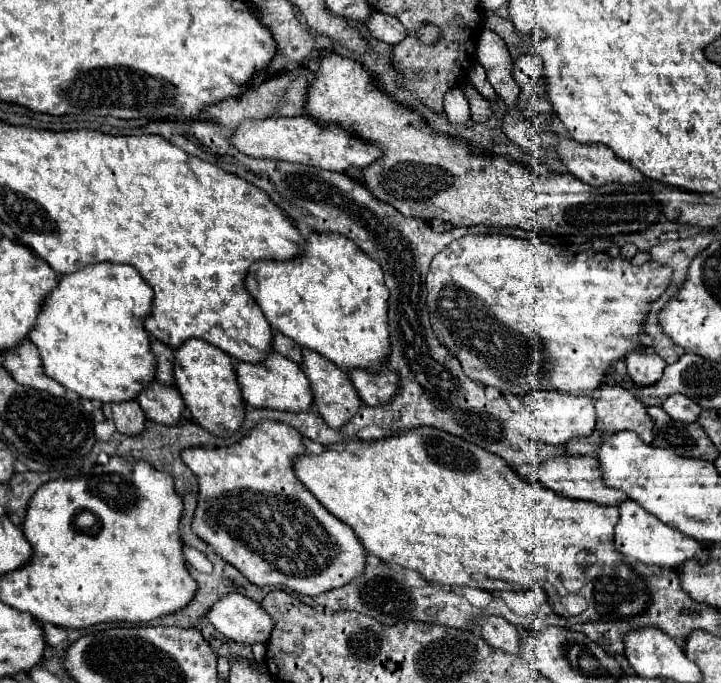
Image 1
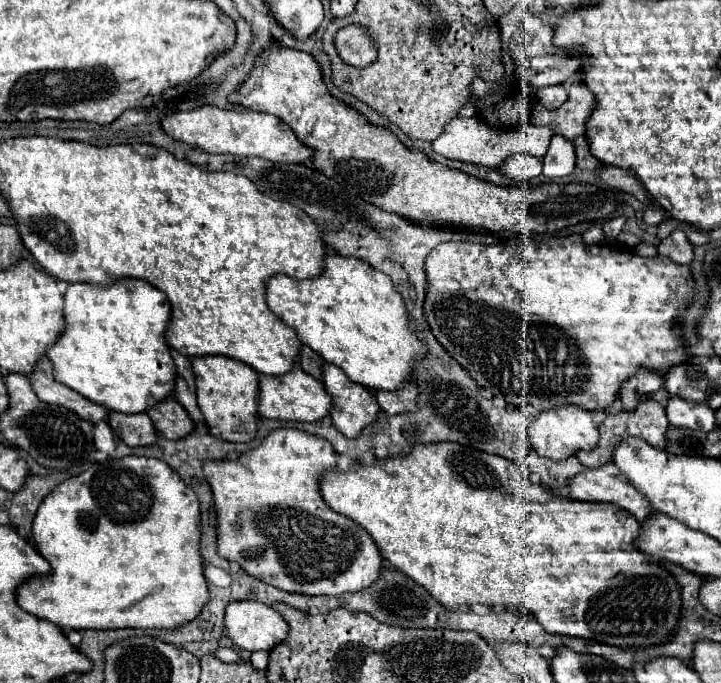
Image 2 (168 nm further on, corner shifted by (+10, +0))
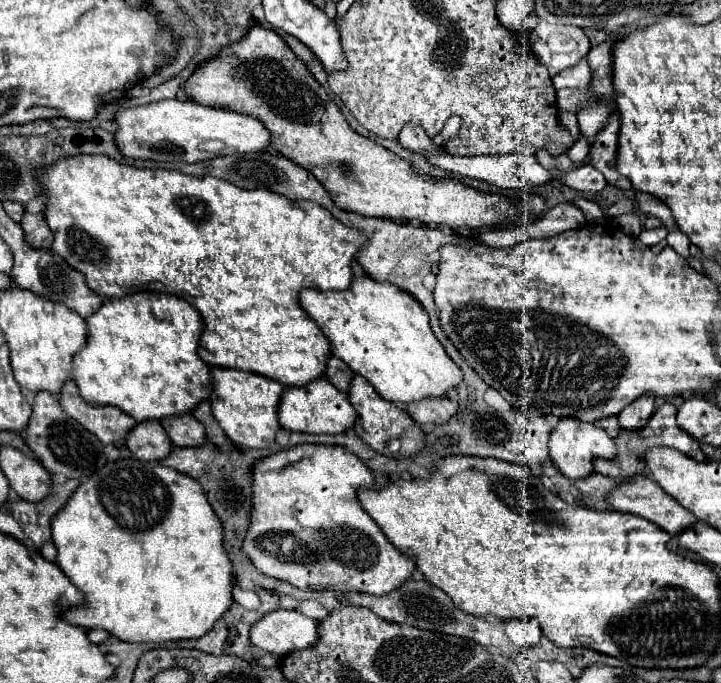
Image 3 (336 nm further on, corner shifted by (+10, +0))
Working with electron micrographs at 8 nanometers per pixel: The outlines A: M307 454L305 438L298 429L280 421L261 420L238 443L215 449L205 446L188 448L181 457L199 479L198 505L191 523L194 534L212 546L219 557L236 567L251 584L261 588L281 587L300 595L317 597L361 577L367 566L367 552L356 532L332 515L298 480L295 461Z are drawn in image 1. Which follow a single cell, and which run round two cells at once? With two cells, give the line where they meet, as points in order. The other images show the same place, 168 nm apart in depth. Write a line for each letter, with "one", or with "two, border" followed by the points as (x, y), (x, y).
A: one

